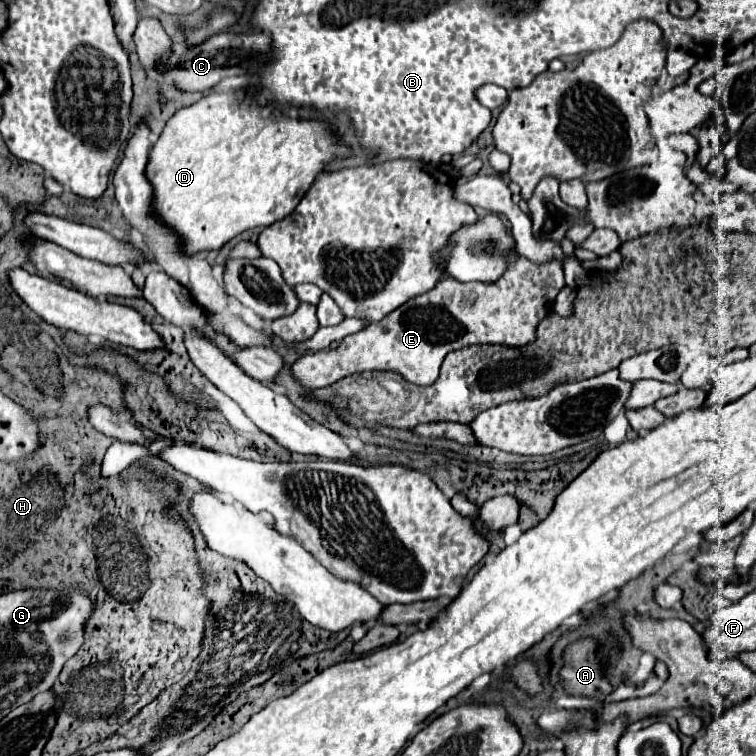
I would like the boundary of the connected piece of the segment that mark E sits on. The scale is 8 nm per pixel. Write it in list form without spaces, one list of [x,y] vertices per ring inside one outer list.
[[[516,252],[516,262],[496,282],[456,282],[454,278],[442,278],[430,292],[408,300],[380,322],[372,322],[364,330],[346,336],[336,350],[300,356],[290,370],[306,390],[330,386],[344,376],[366,370],[390,370],[412,384],[432,386],[444,356],[452,350],[472,344],[530,344],[538,322],[552,310],[550,306],[564,284],[560,262],[534,264]]]

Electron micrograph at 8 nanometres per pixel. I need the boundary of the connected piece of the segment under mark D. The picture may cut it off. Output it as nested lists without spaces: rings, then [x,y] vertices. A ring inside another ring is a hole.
[[[224,92],[224,94],[210,94],[206,98],[202,98],[200,102],[178,110],[168,124],[164,126],[158,142],[152,146],[150,156],[148,156],[148,182],[152,182],[152,188],[156,190],[156,198],[152,198],[154,206],[156,206],[156,218],[160,218],[160,222],[164,222],[164,226],[172,226],[172,230],[176,230],[176,234],[180,234],[180,246],[184,246],[186,254],[200,254],[204,250],[220,250],[230,238],[234,238],[236,234],[248,230],[248,228],[256,228],[256,226],[270,226],[272,222],[278,222],[280,218],[286,218],[296,206],[298,200],[304,196],[304,192],[308,190],[308,186],[314,182],[316,174],[336,156],[344,156],[348,154],[346,148],[338,146],[334,142],[334,138],[330,136],[330,132],[326,130],[324,124],[316,122],[316,120],[292,120],[290,116],[282,116],[282,114],[272,114],[268,118],[260,116],[260,108],[252,110],[252,108],[242,108],[242,102],[246,100],[244,92]]]

